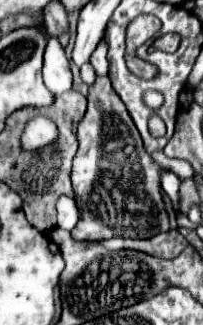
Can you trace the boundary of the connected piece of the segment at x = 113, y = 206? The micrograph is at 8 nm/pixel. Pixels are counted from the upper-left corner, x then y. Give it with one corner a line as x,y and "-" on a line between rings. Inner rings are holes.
108,75
96,77
94,85
90,85
88,111
78,123
78,143
80,147
72,167
72,185
80,209
80,221
72,229
74,241
112,239
120,235
148,239
170,231
160,185
160,177
168,169
152,161
152,157
144,151
142,137
128,109
122,105
122,99
114,93
-
92,207
96,207
96,213

